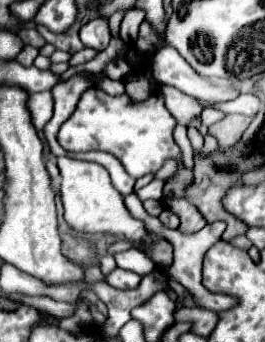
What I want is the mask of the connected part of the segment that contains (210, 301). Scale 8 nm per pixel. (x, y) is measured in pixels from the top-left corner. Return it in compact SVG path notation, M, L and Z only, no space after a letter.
M134 192L126 196L124 203L133 217L143 221L147 230L155 232L159 238L165 238L167 242L173 244L173 248L175 248L175 260L173 260L173 266L167 270L167 278L169 278L169 280L177 280L179 284L185 284L185 288L191 292L191 296L193 296L193 298L197 300L197 304L203 306L203 308L223 312L223 310L229 310L231 306L233 306L233 308L237 306L237 298L225 296L225 294L211 294L207 288L203 288L201 278L199 278L199 276L201 276L201 266L203 266L203 256L205 256L205 252L207 252L217 240L221 240L221 234L223 234L226 229L225 222L213 222L207 224L203 230L199 230L199 232L195 232L195 234L185 234L185 232L181 232L181 230L171 230L171 228L163 226L158 217L150 216L145 211L142 201Z

